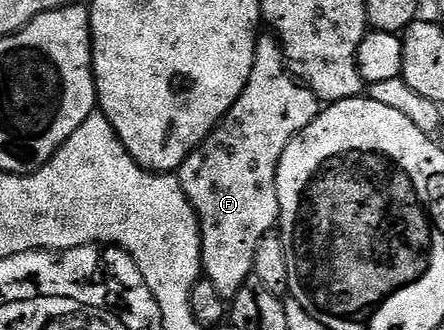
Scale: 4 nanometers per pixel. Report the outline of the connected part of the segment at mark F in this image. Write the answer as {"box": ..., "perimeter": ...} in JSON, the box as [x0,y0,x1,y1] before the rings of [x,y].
{"box":[177,36,321,295],"perimeter":[[[260,36],[255,43],[255,58],[253,59],[253,71],[249,71],[249,79],[245,83],[245,91],[241,91],[241,95],[237,99],[237,103],[233,103],[233,107],[229,107],[229,111],[221,120],[219,125],[207,138],[200,143],[191,154],[183,160],[182,165],[177,170],[177,176],[181,187],[185,191],[185,195],[189,199],[189,203],[195,208],[195,213],[199,217],[199,224],[203,231],[203,271],[206,280],[213,283],[213,287],[217,287],[217,291],[221,291],[224,295],[234,295],[242,285],[248,284],[249,278],[255,271],[255,256],[257,255],[257,243],[261,243],[261,239],[265,239],[268,233],[272,232],[279,224],[279,200],[277,199],[277,171],[281,163],[281,155],[285,155],[285,147],[289,147],[289,143],[296,137],[305,127],[309,127],[309,123],[313,123],[313,119],[319,116],[321,112],[321,102],[316,97],[312,89],[308,89],[306,85],[300,83],[296,78],[292,77],[291,70],[287,68],[287,59],[283,55],[283,47],[279,44],[274,36]]]}

